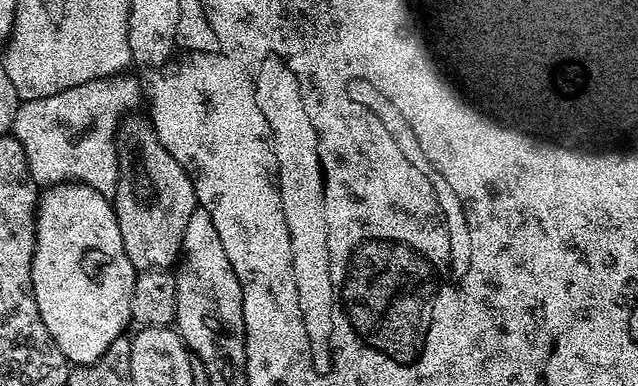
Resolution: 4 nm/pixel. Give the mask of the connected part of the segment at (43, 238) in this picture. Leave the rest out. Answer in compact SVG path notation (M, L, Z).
M66 181L63 185L49 185L39 194L36 207L36 250L32 256L32 290L38 303L38 311L42 315L42 323L46 323L46 331L54 339L58 351L62 351L64 358L73 366L93 365L114 343L114 339L125 336L127 325L132 321L130 303L134 295L134 283L138 270L130 263L126 255L126 247L122 247L122 231L118 231L115 204L105 194L94 191L89 185L81 185L78 181Z

